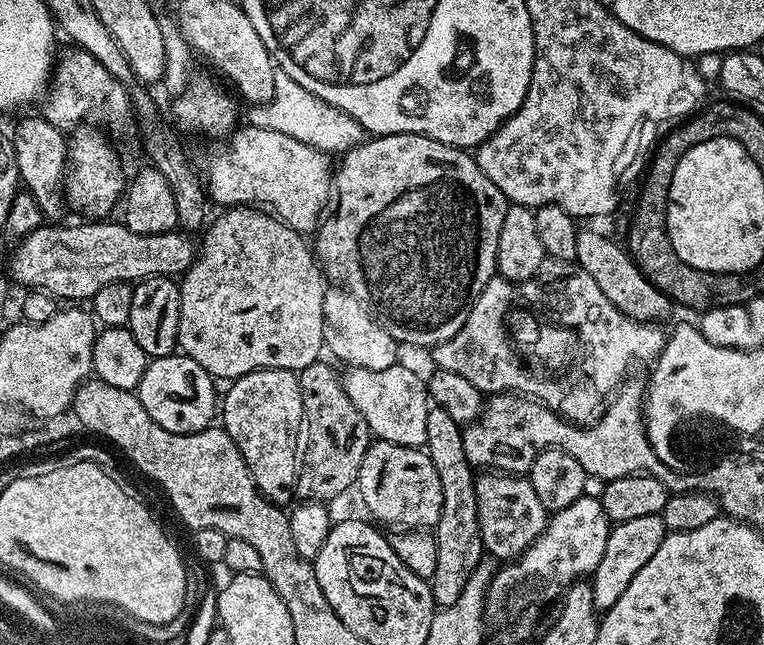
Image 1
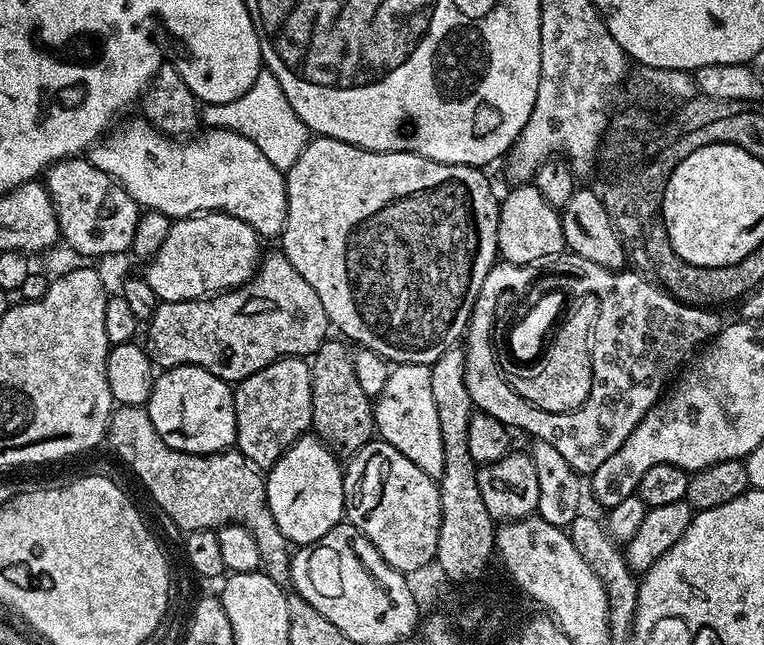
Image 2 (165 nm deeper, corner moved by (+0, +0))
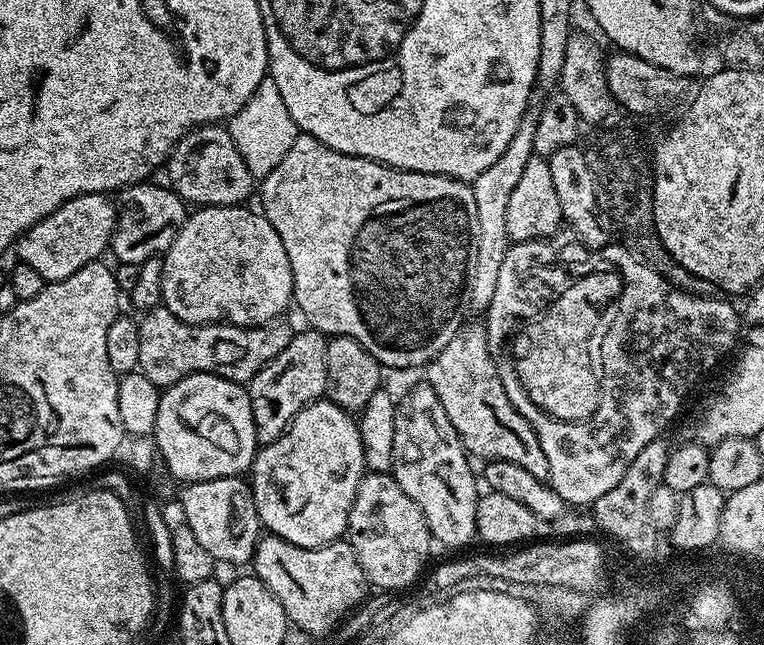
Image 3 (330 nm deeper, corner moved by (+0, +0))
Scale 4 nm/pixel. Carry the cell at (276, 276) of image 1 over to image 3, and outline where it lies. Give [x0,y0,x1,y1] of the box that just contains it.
[138,306,293,389]

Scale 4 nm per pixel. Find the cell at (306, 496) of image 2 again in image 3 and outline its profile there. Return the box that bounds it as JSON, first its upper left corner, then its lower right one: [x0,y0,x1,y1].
[250,398,365,548]

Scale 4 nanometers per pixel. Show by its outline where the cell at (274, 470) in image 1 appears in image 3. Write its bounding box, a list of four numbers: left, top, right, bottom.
[247,330,329,445]

